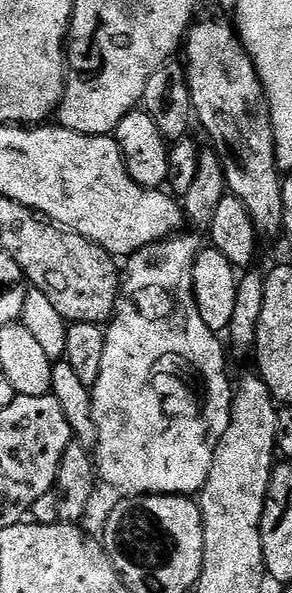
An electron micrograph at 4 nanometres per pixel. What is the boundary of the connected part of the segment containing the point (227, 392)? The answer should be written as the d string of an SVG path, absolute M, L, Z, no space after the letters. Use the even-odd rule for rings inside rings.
M189 231L181 232L179 235L167 237L165 241L155 241L133 253L127 258L128 270L122 273L122 296L114 310L114 316L106 329L106 351L102 354L102 372L98 374L98 383L90 390L92 397L92 421L96 424L96 449L94 445L94 462L98 470L101 482L113 485L123 495L163 495L166 497L178 497L181 495L196 495L204 488L206 479L210 475L210 467L214 463L214 455L222 435L226 435L226 427L230 423L230 411L232 410L232 394L234 392L233 382L228 377L228 357L224 351L221 338L202 323L202 315L198 315L198 303L194 299L192 290L192 272L194 271L194 259L202 248L202 242ZM176 357L181 357L194 372L202 379L204 389L204 411L200 410L200 401L192 390L190 382L184 378Z

